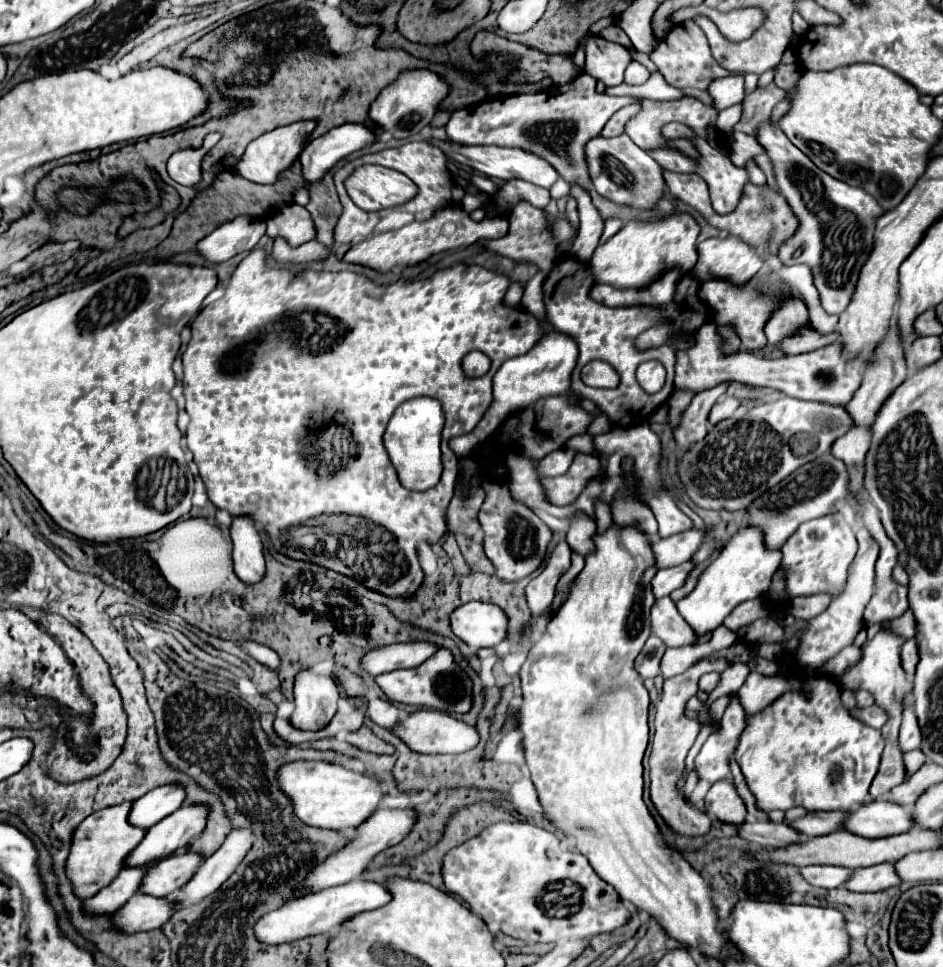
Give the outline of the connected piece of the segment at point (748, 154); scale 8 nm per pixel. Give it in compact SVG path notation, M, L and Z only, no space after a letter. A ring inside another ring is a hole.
M733 131L733 137L735 137L735 141L731 145L729 157L737 167L743 167L749 159L753 159L759 153L765 153L765 149L761 149L761 143L757 141L757 137L745 135L739 131Z

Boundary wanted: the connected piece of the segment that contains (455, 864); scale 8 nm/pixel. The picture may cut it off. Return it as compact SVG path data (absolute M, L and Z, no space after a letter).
M503 821L503 823L495 823L495 825L489 825L485 827L477 837L457 845L457 849L449 849L443 857L443 865L441 865L441 875L443 875L443 883L447 887L449 893L455 893L459 895L467 905L469 909L479 915L485 923L497 923L499 929L505 933L505 935L511 935L515 939L523 939L525 943L555 943L559 939L585 939L585 937L593 937L593 935L599 935L599 933L605 933L605 931L613 931L617 927L623 927L629 917L631 917L631 907L621 903L621 897L617 895L617 891L605 883L589 865L589 861L585 857L581 857L581 853L575 853L575 851L567 851L559 845L559 839L541 829L541 827L535 827L535 825L529 825L529 823L509 823L509 821Z

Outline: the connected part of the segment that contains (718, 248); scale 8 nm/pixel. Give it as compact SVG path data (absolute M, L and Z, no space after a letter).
M727 235L725 239L715 237L699 243L699 261L693 271L697 271L705 279L727 279L741 285L747 283L749 277L753 277L761 267L763 267L763 259L757 255L753 247L749 247L749 243L745 243L739 237Z

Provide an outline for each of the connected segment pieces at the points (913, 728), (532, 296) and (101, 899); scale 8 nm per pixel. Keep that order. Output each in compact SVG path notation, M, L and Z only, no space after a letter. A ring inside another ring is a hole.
M911 707L903 713L903 723L901 723L901 731L899 731L899 745L901 745L903 753L921 747L921 729L917 725L917 717Z
M535 273L535 277L527 283L525 287L525 295L521 299L521 307L527 309L529 313L533 313L535 317L543 317L545 315L545 307L541 301L541 285L543 285L545 277L541 277L541 273Z
M147 867L121 869L119 877L115 881L111 881L105 889L101 889L101 893L83 901L83 913L91 915L91 917L115 913L133 893L137 893L145 871L147 871Z

